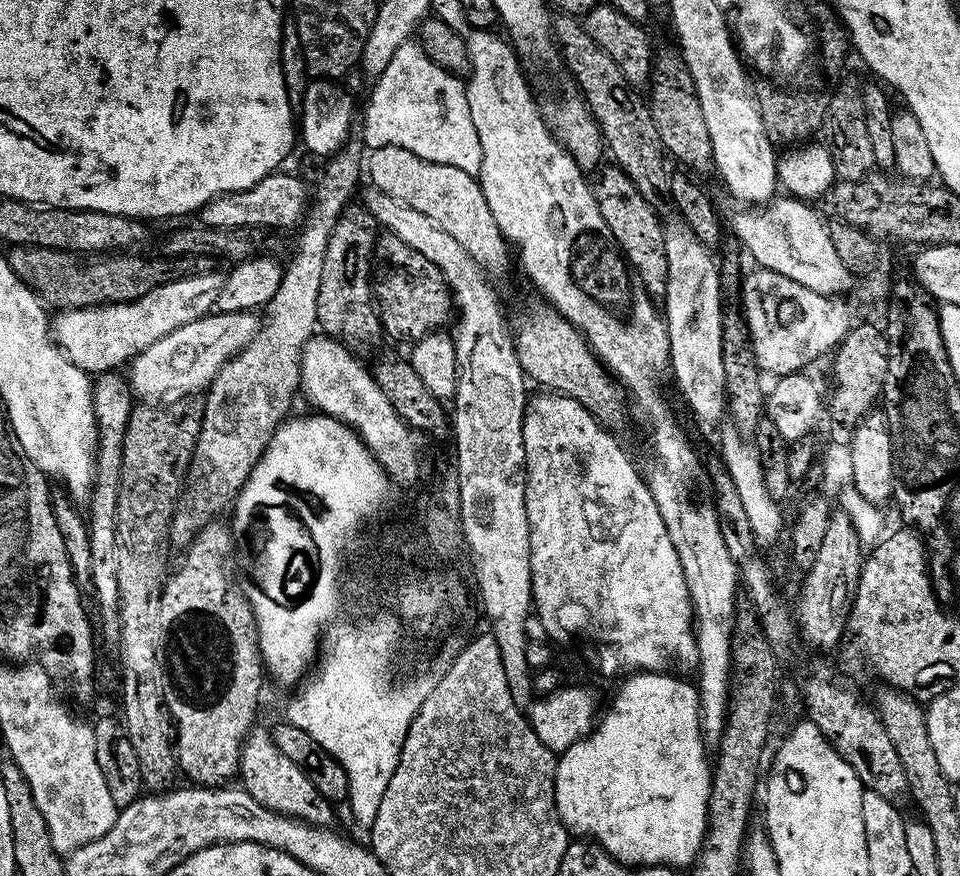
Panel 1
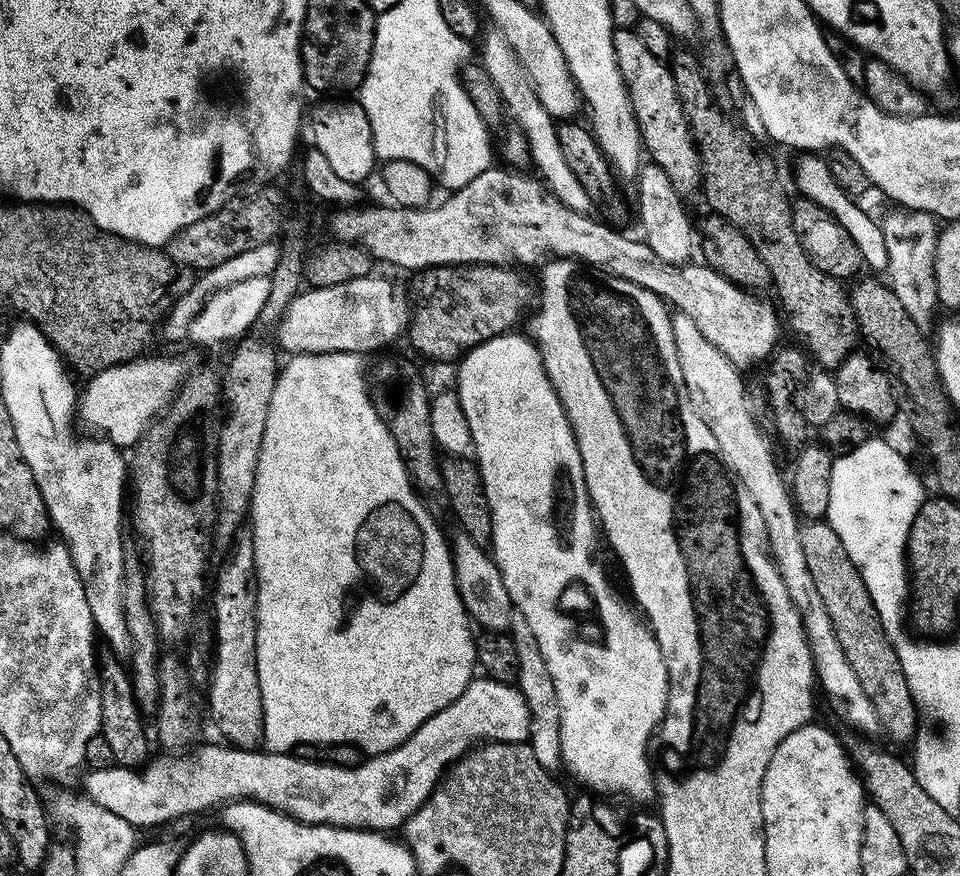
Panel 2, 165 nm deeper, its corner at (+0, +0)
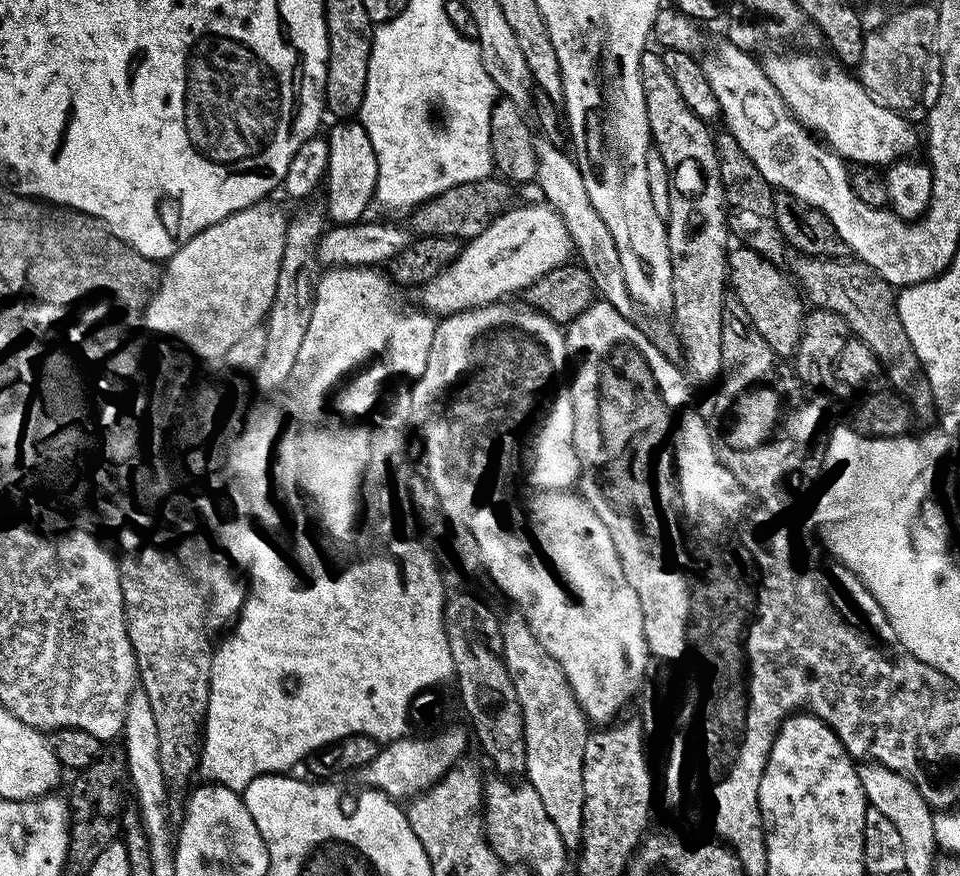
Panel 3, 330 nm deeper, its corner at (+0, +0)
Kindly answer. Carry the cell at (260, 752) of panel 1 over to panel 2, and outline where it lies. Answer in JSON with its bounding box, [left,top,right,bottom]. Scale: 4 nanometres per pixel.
[206,535,264,749]

